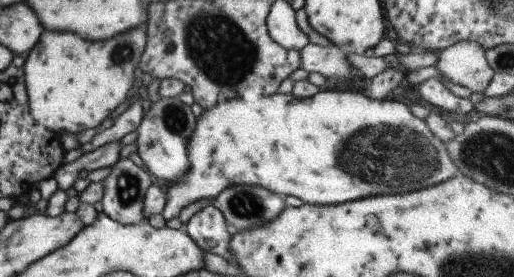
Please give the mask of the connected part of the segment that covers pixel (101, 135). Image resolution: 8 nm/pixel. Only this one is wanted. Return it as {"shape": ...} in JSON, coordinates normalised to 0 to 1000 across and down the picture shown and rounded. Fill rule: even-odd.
{"shape":[[[267,354],[222,430],[222,444],[212,462],[191,477],[179,495],[175,513],[158,523],[161,552],[177,549],[191,527],[200,527],[214,513],[228,513],[241,487],[261,473],[272,448],[274,415],[274,357]]]}

